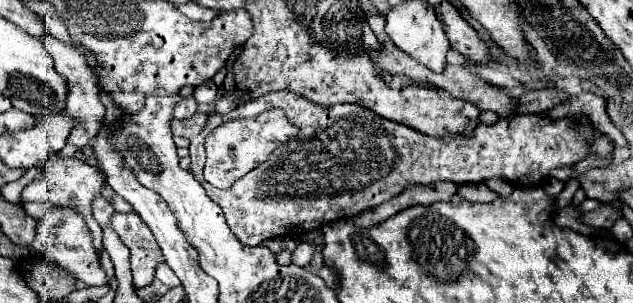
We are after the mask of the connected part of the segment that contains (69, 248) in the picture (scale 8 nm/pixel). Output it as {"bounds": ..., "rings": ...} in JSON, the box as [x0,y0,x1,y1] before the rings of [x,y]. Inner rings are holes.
{"bounds":[33,207,107,287],"rings":[[[63,207],[61,211],[53,209],[51,213],[47,213],[37,223],[37,237],[35,237],[33,247],[35,247],[35,251],[55,259],[65,271],[73,273],[77,279],[81,279],[87,285],[101,287],[107,281],[107,275],[105,275],[105,271],[101,267],[99,251],[95,249],[93,239],[91,239],[91,231],[87,229],[81,213],[77,213],[73,207]]]}

